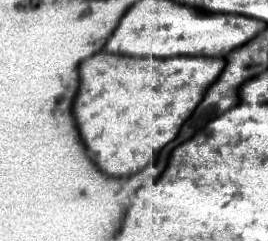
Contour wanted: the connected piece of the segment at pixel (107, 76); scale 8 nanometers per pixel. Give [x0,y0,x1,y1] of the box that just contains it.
[72,51,224,177]

